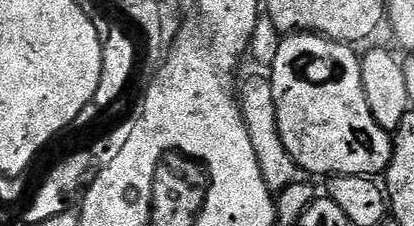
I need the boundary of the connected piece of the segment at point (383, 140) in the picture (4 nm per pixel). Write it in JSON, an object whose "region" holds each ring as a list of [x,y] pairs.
{"region":[[[293,33],[282,40],[271,61],[269,80],[273,87],[273,103],[277,103],[277,127],[281,131],[285,151],[293,155],[304,174],[316,173],[322,179],[382,174],[391,163],[393,137],[379,126],[377,119],[373,119],[373,111],[369,111],[365,87],[361,83],[363,62],[360,54],[355,54],[348,42],[334,41],[322,33]]]}

